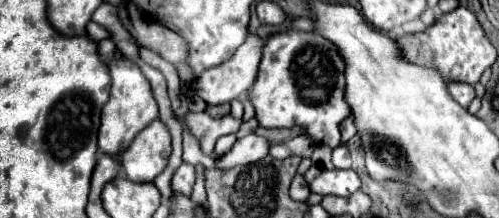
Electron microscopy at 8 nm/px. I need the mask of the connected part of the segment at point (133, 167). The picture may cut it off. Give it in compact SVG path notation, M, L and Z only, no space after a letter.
M155 119L141 133L137 133L135 141L123 153L125 175L131 181L153 181L167 165L171 155L171 135L165 123Z

